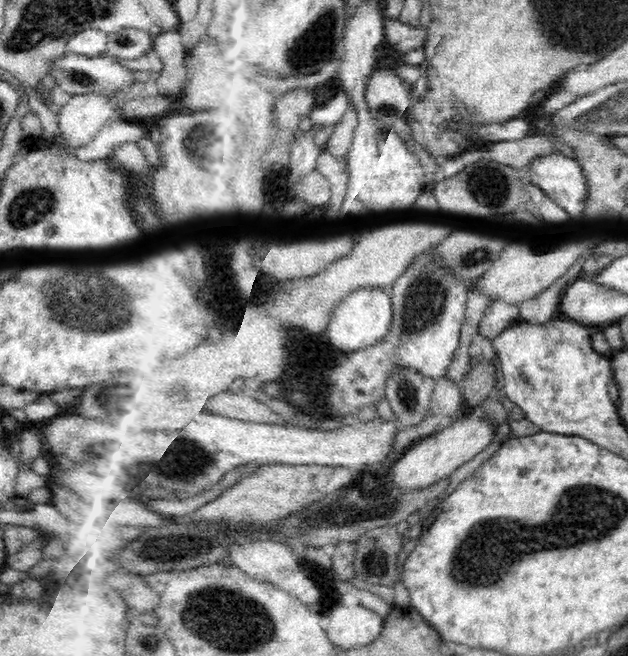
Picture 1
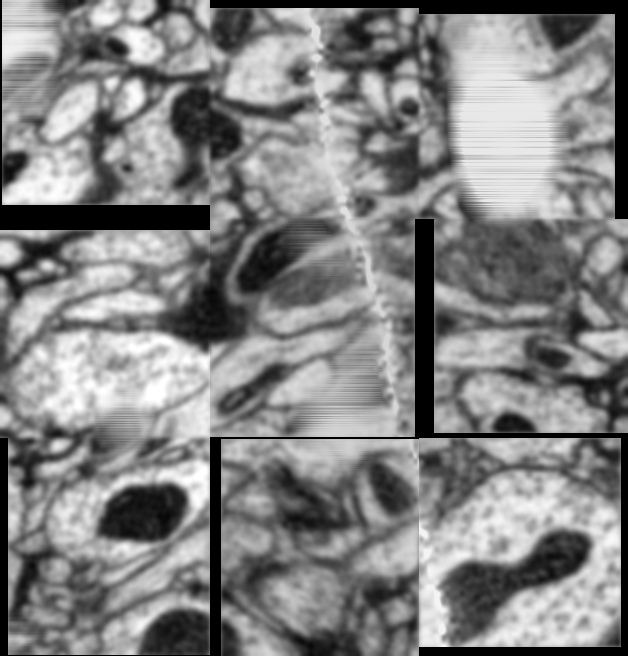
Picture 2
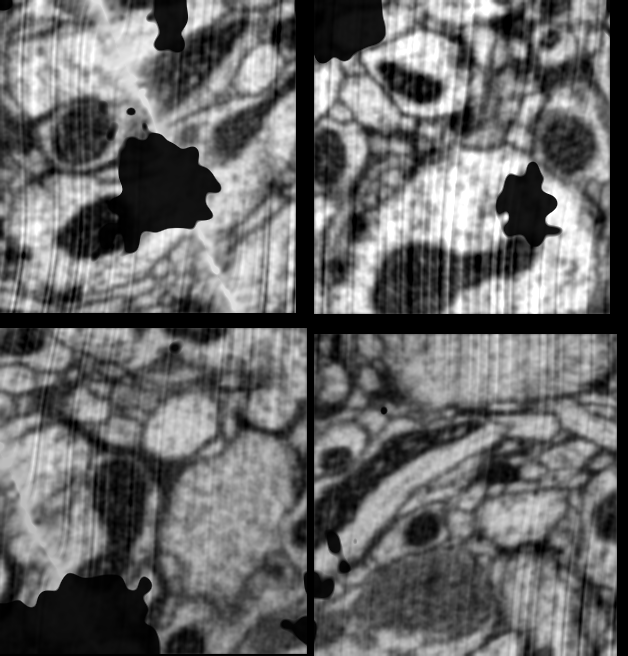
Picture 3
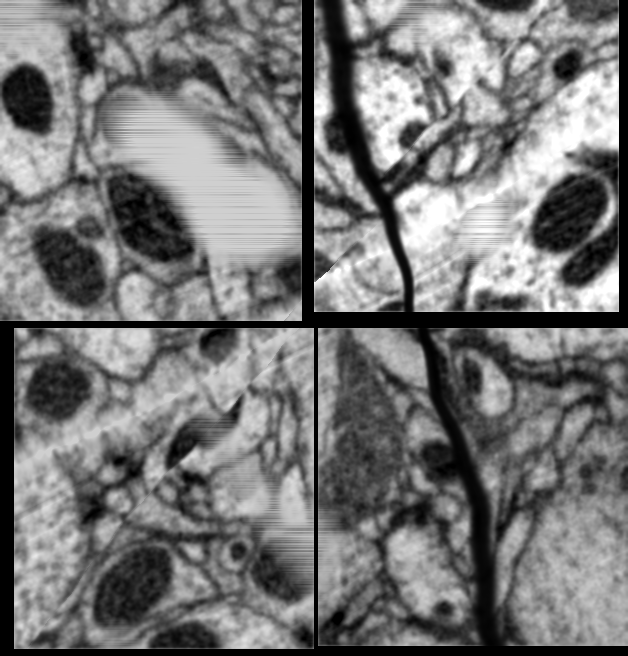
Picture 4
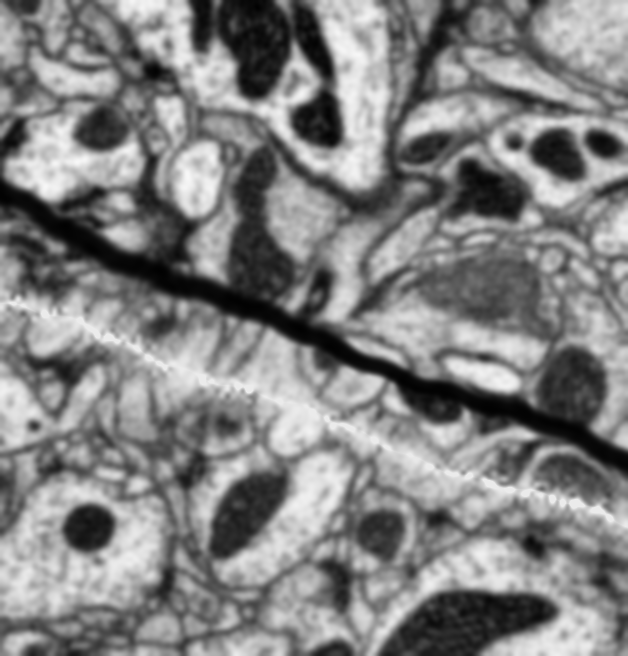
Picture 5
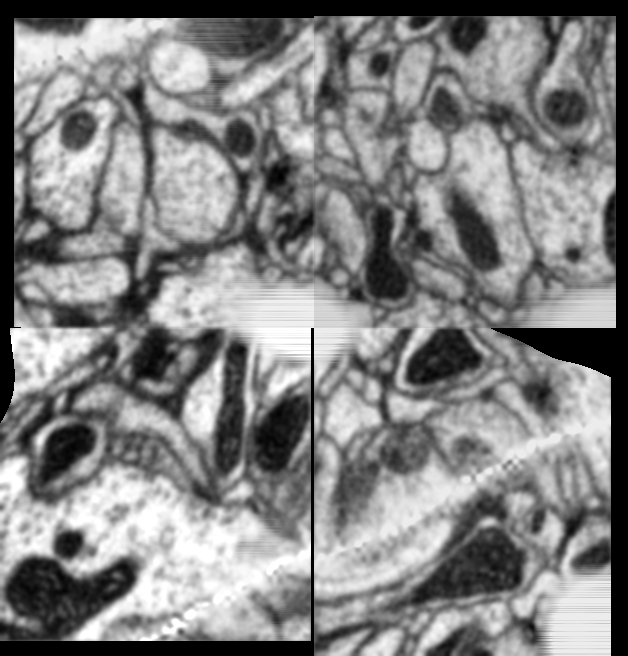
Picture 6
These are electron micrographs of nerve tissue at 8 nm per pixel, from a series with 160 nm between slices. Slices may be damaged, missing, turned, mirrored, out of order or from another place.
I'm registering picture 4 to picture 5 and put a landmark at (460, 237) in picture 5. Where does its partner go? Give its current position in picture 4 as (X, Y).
(404, 427)

